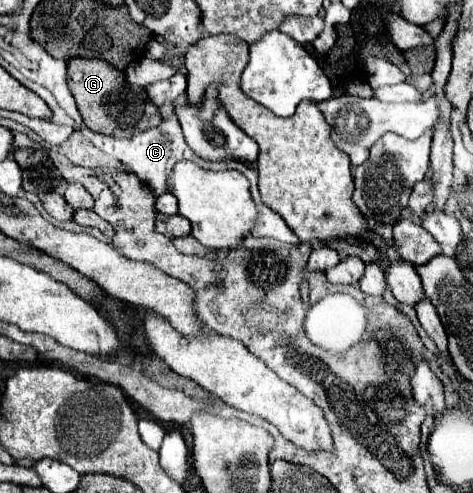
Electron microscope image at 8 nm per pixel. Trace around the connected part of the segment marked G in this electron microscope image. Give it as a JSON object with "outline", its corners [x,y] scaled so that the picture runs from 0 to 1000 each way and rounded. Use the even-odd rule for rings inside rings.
{"outline":[[[148,120],[144,124],[144,176],[165,209],[165,225],[182,258],[199,270],[233,278],[279,278],[296,266],[330,258],[342,241],[334,217],[313,201],[309,185],[279,172],[258,144],[211,120]]]}

